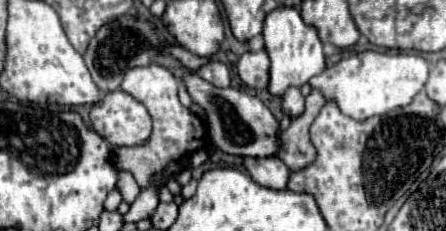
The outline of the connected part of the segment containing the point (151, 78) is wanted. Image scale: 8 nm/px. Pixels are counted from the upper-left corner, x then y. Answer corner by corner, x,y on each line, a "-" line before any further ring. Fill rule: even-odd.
159,64
133,68
125,74
121,90
131,94
135,100
139,100
153,118
153,134
145,146
123,146
113,150
115,164
121,170
129,170
141,188
149,186
151,176
155,172
163,170
167,166
167,162
183,160
209,144
209,130
203,124
203,120
179,102
177,80
169,68
159,66

